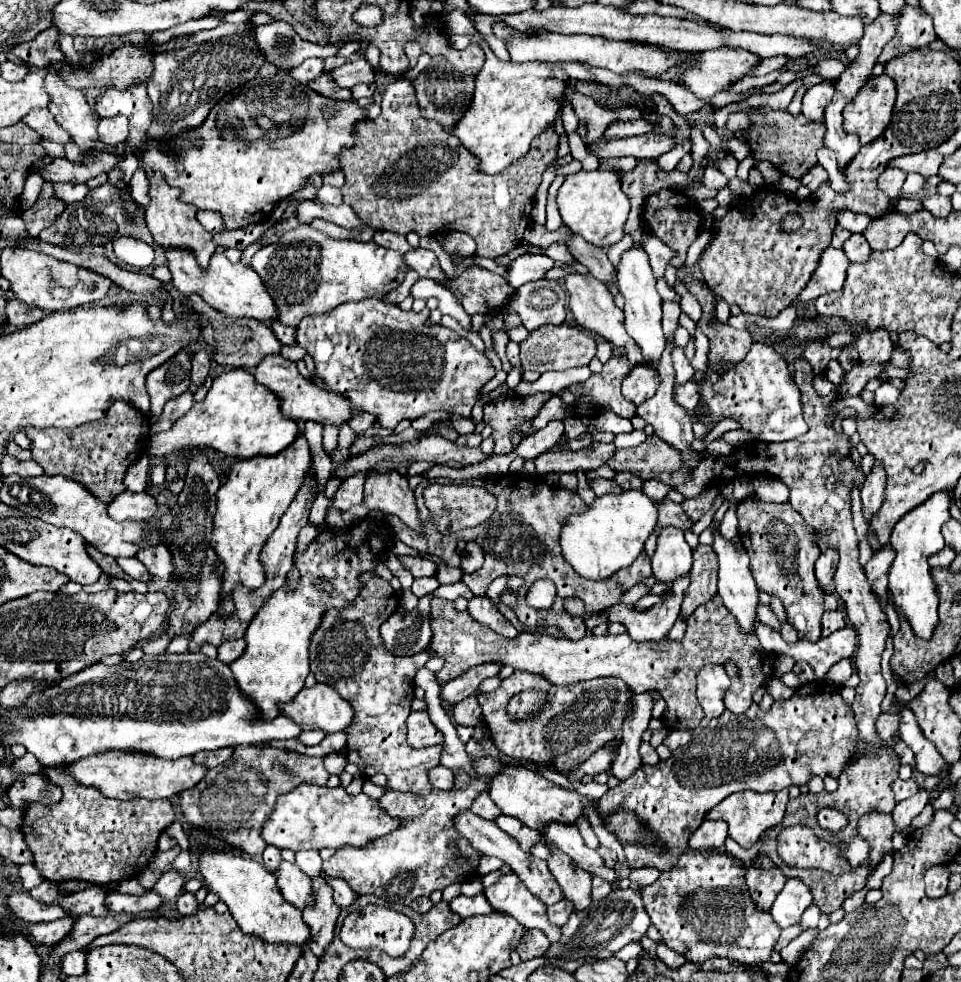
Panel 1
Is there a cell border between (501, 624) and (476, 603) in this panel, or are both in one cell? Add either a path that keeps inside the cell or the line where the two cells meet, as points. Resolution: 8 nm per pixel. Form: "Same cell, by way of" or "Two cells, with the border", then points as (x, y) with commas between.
Same cell, by way of (476, 608)

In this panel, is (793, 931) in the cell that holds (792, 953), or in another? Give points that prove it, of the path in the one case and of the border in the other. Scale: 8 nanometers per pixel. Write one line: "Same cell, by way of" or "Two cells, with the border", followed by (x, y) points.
Two cells, with the border (780, 953), (782, 951), (782, 948), (788, 946), (788, 944), (790, 944), (790, 942), (792, 942), (794, 938), (800, 936), (801, 932)

